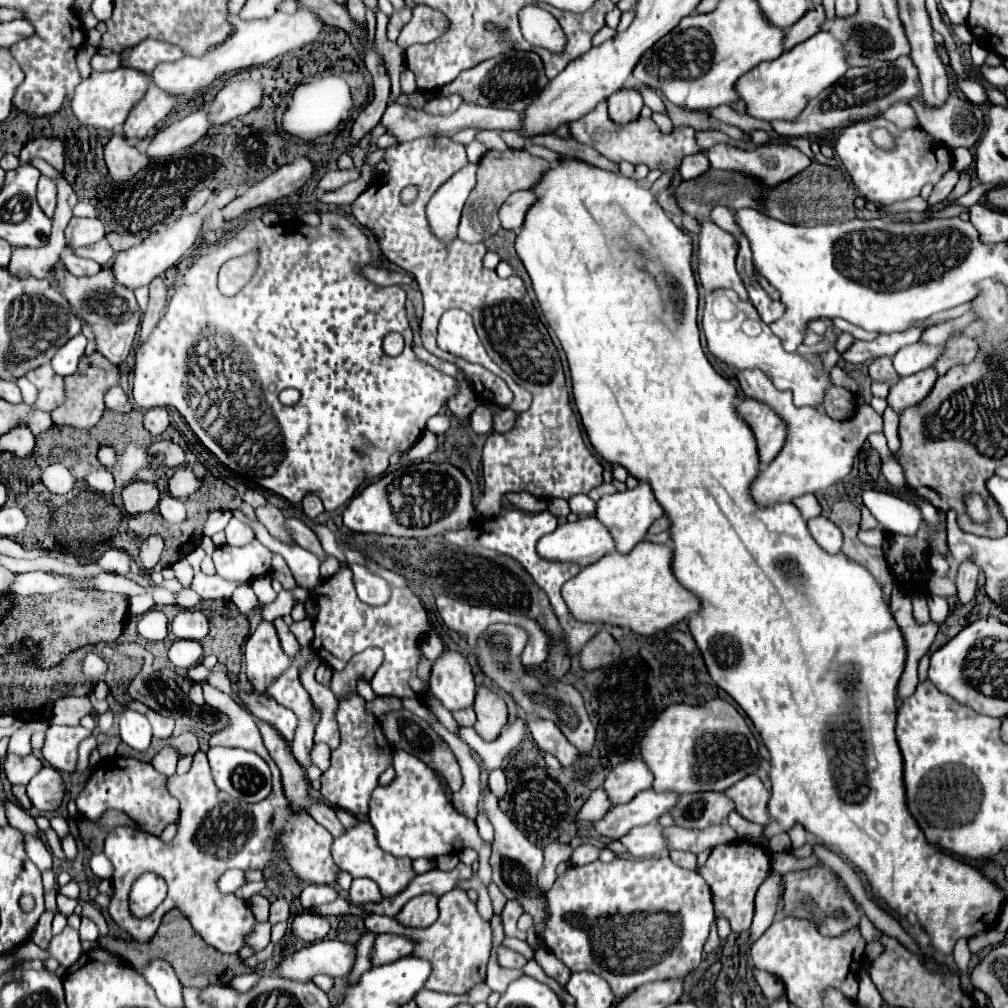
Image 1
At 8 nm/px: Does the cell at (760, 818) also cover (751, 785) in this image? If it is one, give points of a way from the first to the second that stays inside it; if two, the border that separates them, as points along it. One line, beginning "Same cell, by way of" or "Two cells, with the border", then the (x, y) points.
Same cell, by way of (761, 801)

